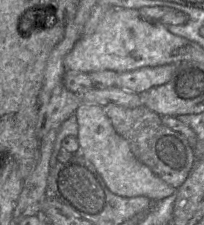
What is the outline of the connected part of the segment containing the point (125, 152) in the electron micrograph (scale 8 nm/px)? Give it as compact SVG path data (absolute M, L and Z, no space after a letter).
M82 102L75 116L81 155L94 165L113 194L126 198L145 196L154 203L176 192L177 189L160 179L134 156L128 141L117 133L102 106Z

